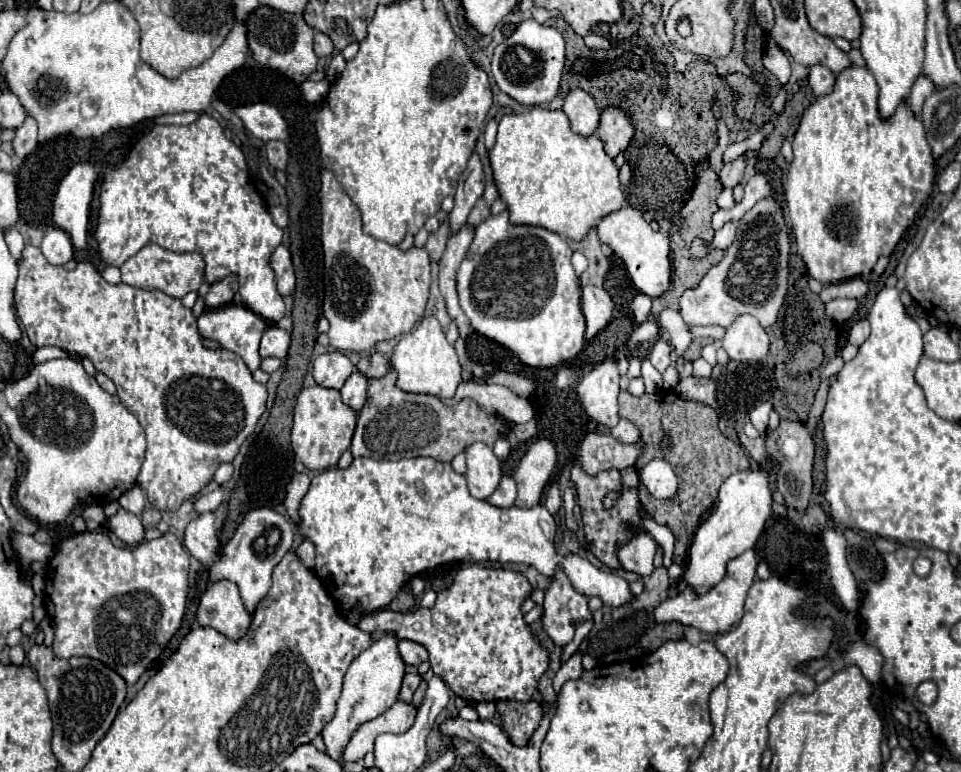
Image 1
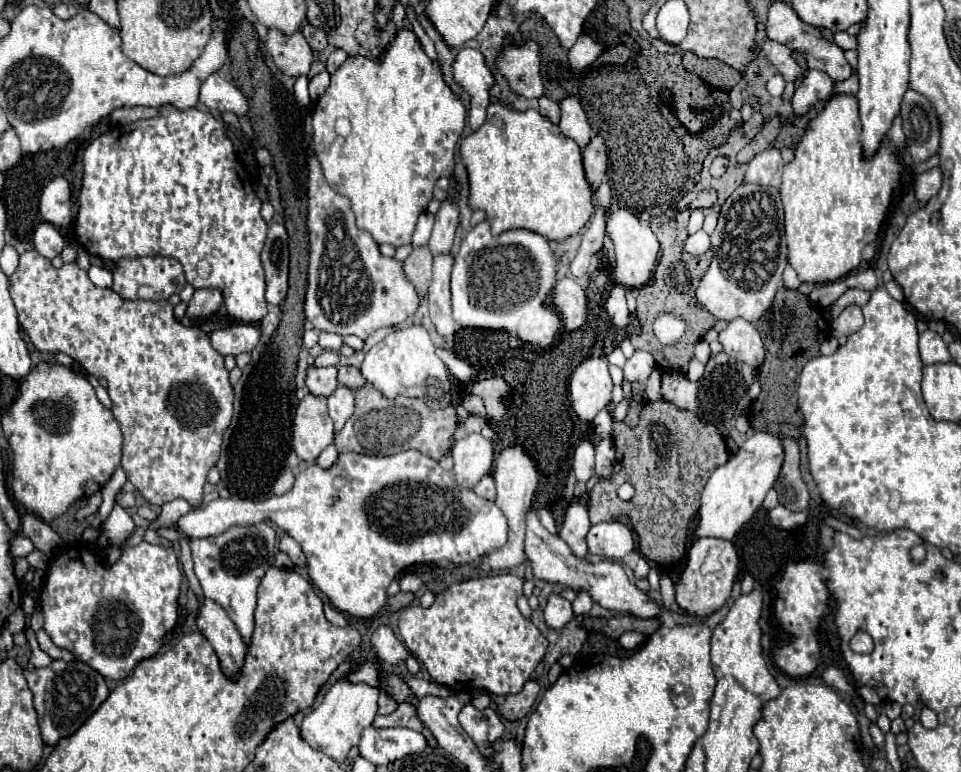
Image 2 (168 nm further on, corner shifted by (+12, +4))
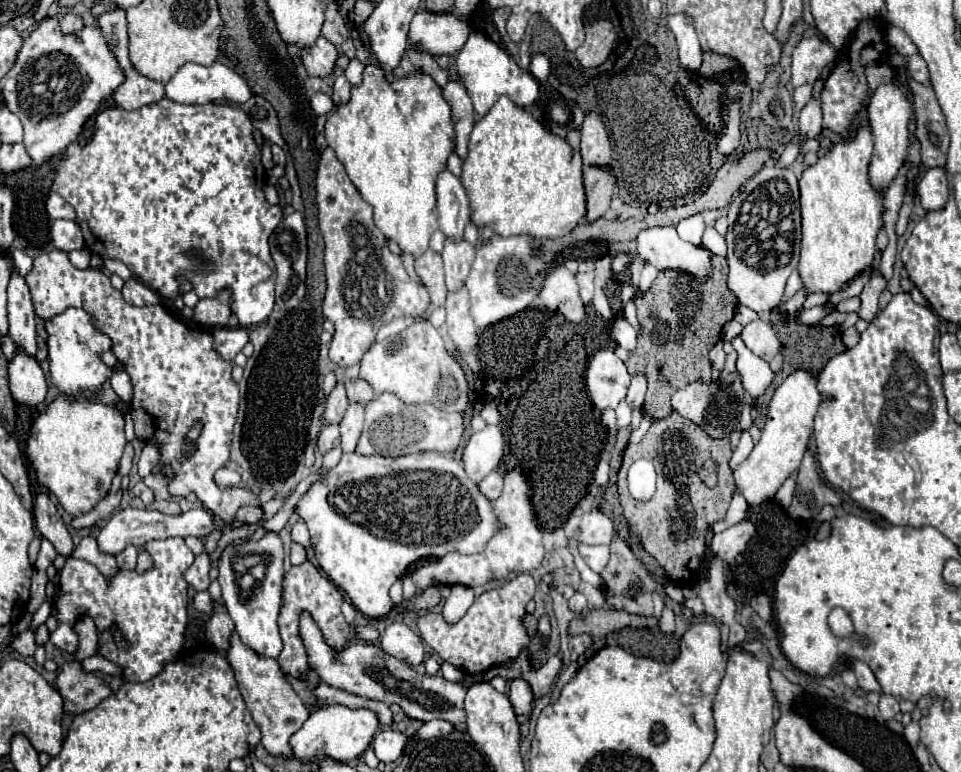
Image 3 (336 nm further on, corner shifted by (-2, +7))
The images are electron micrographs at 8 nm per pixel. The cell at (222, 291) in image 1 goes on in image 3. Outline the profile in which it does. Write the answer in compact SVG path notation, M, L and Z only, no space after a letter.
M222 289L216 297L198 301L194 307L194 321L206 327L226 327L230 313L230 291Z

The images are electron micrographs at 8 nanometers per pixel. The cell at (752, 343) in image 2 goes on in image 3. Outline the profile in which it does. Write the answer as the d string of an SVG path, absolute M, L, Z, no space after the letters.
M756 319L752 323L748 323L742 333L740 339L744 341L744 345L758 357L762 357L764 361L772 361L774 355L780 351L780 341L772 329L772 325L764 319Z

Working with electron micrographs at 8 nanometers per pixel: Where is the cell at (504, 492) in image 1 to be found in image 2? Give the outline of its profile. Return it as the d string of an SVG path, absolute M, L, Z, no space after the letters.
M484 476L476 486L474 486L474 492L486 500L494 500L496 498L496 486L494 486L494 480L492 476Z

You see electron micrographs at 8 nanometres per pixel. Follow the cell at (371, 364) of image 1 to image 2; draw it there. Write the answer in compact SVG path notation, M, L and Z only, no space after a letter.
M340 366L338 368L338 384L346 386L346 388L352 388L352 390L358 390L364 386L364 378L360 374L358 368L348 368L348 366Z

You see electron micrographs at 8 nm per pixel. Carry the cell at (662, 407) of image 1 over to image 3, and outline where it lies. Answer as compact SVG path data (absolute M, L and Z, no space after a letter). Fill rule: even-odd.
M672 411L664 419L656 419L644 439L636 445L628 445L624 451L624 461L618 471L620 505L630 523L630 531L642 537L642 547L674 581L690 583L694 579L706 551L706 531L726 515L734 493L732 469L728 465L730 457L732 447L728 439L712 439L700 425L682 417L678 411ZM632 459L650 459L658 471L658 489L650 501L634 499L626 487L626 473ZM708 459L718 463L718 483L714 487L706 487L698 477L700 467Z

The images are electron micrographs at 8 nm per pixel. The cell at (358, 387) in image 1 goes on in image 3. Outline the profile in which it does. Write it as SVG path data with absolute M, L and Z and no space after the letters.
M350 403L344 413L344 419L340 421L340 435L342 435L344 453L356 449L356 443L362 433L362 423L364 423L364 405Z

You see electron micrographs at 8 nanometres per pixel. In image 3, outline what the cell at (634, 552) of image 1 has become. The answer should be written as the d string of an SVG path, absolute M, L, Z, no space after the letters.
M584 513L578 517L570 517L564 523L566 537L574 537L576 541L584 541L588 545L610 545L612 539L618 535L614 523L604 513Z

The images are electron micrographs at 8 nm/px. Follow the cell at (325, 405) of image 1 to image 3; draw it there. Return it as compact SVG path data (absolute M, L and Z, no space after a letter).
M332 423L332 425L324 425L320 429L320 435L318 435L318 451L320 453L326 453L330 449L334 449L336 445L340 445L340 425L338 423Z

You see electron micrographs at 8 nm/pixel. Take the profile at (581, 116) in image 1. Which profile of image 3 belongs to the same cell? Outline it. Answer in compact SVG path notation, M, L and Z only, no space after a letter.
M586 113L580 131L582 131L580 153L584 165L610 165L612 163L610 141L602 119L596 113Z

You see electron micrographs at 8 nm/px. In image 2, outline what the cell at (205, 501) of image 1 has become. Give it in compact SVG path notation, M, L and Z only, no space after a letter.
M172 500L172 502L168 502L168 504L164 504L162 506L162 514L158 516L158 520L154 520L152 524L150 524L150 528L168 528L168 526L174 526L176 522L178 522L178 518L180 516L184 516L184 514L188 514L192 508L190 508L190 504L186 502L186 500Z

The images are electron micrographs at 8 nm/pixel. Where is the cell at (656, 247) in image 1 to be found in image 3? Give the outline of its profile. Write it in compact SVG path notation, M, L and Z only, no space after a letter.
M648 227L636 237L636 253L644 263L656 269L680 269L698 279L706 279L710 265L710 251L700 245L682 241L674 227Z

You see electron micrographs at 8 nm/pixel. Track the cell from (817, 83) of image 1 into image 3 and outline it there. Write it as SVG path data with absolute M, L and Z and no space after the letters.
M812 97L808 105L800 111L800 137L816 137L822 131L822 103Z

